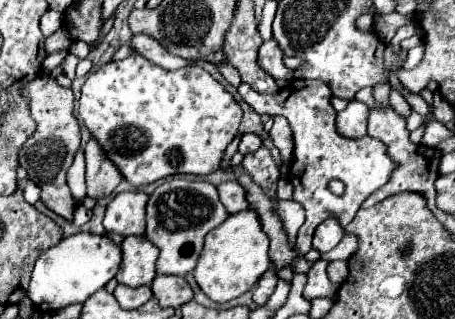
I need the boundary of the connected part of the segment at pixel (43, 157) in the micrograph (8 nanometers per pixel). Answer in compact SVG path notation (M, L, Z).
M42 73L26 83L26 99L30 115L36 123L36 131L28 137L18 153L20 167L24 167L28 171L28 177L42 189L40 199L46 203L46 207L70 221L76 201L72 199L66 185L66 171L72 165L76 151L80 149L80 125L74 117L72 89L58 85L56 79Z

